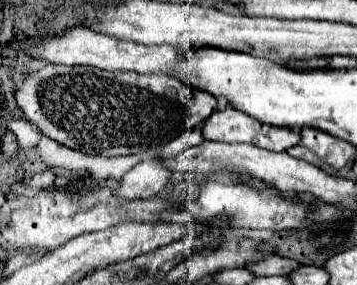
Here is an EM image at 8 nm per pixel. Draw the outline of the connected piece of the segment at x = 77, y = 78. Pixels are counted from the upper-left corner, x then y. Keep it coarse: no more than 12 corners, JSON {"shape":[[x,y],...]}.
{"shape":[[47,65],[29,123],[87,155],[145,153],[215,109],[165,75]]}

